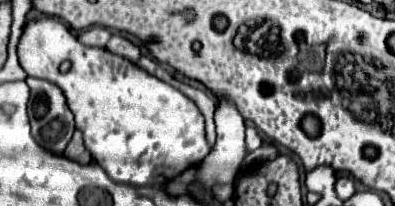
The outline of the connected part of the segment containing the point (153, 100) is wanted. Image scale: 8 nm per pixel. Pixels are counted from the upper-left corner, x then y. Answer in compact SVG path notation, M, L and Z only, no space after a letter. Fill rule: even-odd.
M36 18L24 26L18 40L18 60L28 76L50 80L62 88L76 118L76 128L84 134L84 146L90 150L92 160L98 162L114 182L132 186L164 186L210 152L204 136L204 116L188 96L106 48L84 46L66 24L56 18ZM64 62L70 64L66 70L62 68Z

